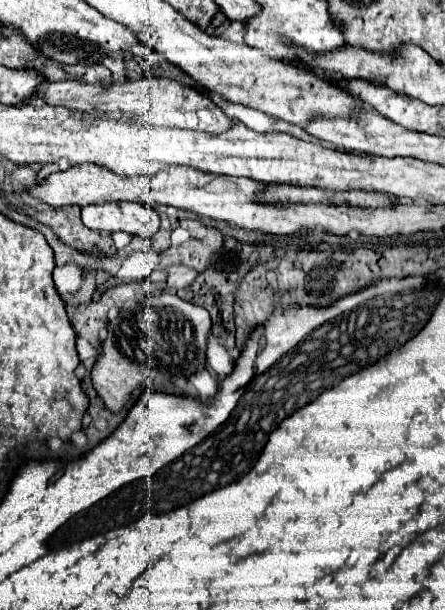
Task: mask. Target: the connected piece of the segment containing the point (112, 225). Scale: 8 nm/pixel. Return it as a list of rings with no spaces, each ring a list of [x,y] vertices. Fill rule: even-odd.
[[[107,202],[81,208],[81,220],[91,230],[127,232],[149,240],[159,230],[159,216],[141,202]]]

